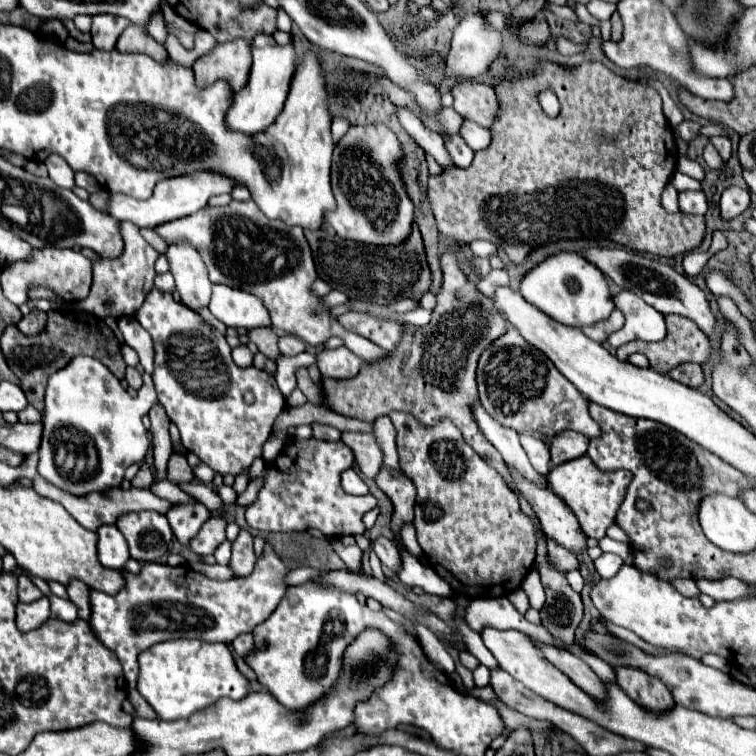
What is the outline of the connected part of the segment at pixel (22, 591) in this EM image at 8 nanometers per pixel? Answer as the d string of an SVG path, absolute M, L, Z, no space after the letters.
M25 574L17 578L17 594L19 594L19 602L35 602L43 596L43 592Z

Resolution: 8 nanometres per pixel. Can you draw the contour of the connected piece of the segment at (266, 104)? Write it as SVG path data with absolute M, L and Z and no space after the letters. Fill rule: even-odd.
M293 44L253 48L253 66L251 66L249 82L243 90L235 94L235 102L225 116L227 128L243 134L257 134L267 126L271 126L279 116L279 112L283 110L295 70L297 70L297 54Z

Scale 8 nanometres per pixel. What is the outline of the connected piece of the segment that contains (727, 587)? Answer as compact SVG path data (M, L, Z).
M723 578L723 580L697 580L697 588L703 594L709 594L713 600L735 600L741 596L755 596L749 590L749 584L735 580L735 578Z

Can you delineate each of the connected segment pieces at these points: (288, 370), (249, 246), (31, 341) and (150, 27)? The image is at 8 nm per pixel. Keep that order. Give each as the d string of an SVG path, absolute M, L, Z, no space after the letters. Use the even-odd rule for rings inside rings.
M297 354L297 356L281 356L277 360L277 372L275 372L275 380L279 384L279 390L287 402L289 394L295 390L297 382L295 382L295 370L301 366L311 366L315 364L315 356L313 354Z
M233 200L231 204L221 208L207 206L191 216L165 222L157 226L155 232L167 244L187 240L201 254L209 270L209 280L213 284L225 284L257 296L269 310L275 330L295 334L311 346L321 346L331 336L339 336L345 340L345 346L365 362L379 360L387 354L383 348L375 346L367 338L347 332L343 326L337 324L337 320L331 318L327 310L313 314L315 308L321 308L321 298L309 292L309 286L315 282L317 272L303 230L295 226L291 228L281 220L269 220L267 216L263 216L253 200Z
M61 310L49 312L47 328L39 336L23 336L17 330L17 326L11 326L3 332L1 348L3 348L3 354L7 358L9 368L19 378L21 388L23 388L29 404L33 408L37 408L39 412L43 412L43 396L45 396L47 376L51 376L51 372L57 372L59 368L65 368L79 354L101 360L105 366L109 366L109 370L119 380L125 378L127 364L123 362L117 336L113 334L111 328L107 328L107 324L103 320L89 316L87 312L73 312L73 310L67 310L67 314L63 314ZM99 348L101 348L101 352L99 352Z
M161 10L157 14L151 16L151 20L145 24L147 32L157 40L157 42L163 42L167 38L167 32L165 32L165 24L163 24L163 14Z

